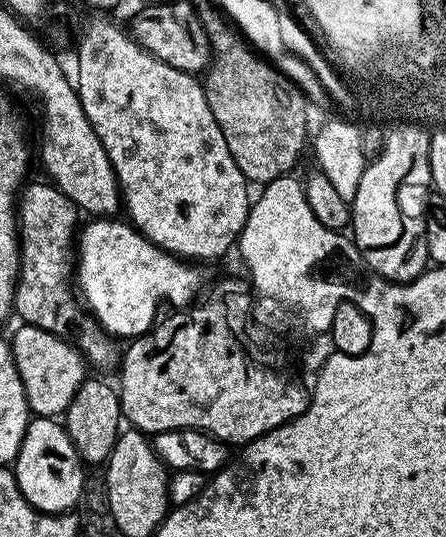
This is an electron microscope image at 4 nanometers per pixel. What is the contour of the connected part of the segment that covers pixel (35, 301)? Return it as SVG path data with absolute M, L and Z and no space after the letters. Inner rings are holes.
M25 183L18 192L16 218L20 262L14 312L17 317L21 316L24 324L33 324L47 332L67 334L85 353L92 352L106 339L106 333L82 307L74 291L73 279L71 282L68 278L68 259L71 256L73 259L74 237L78 232L78 209L55 184L43 183Z

